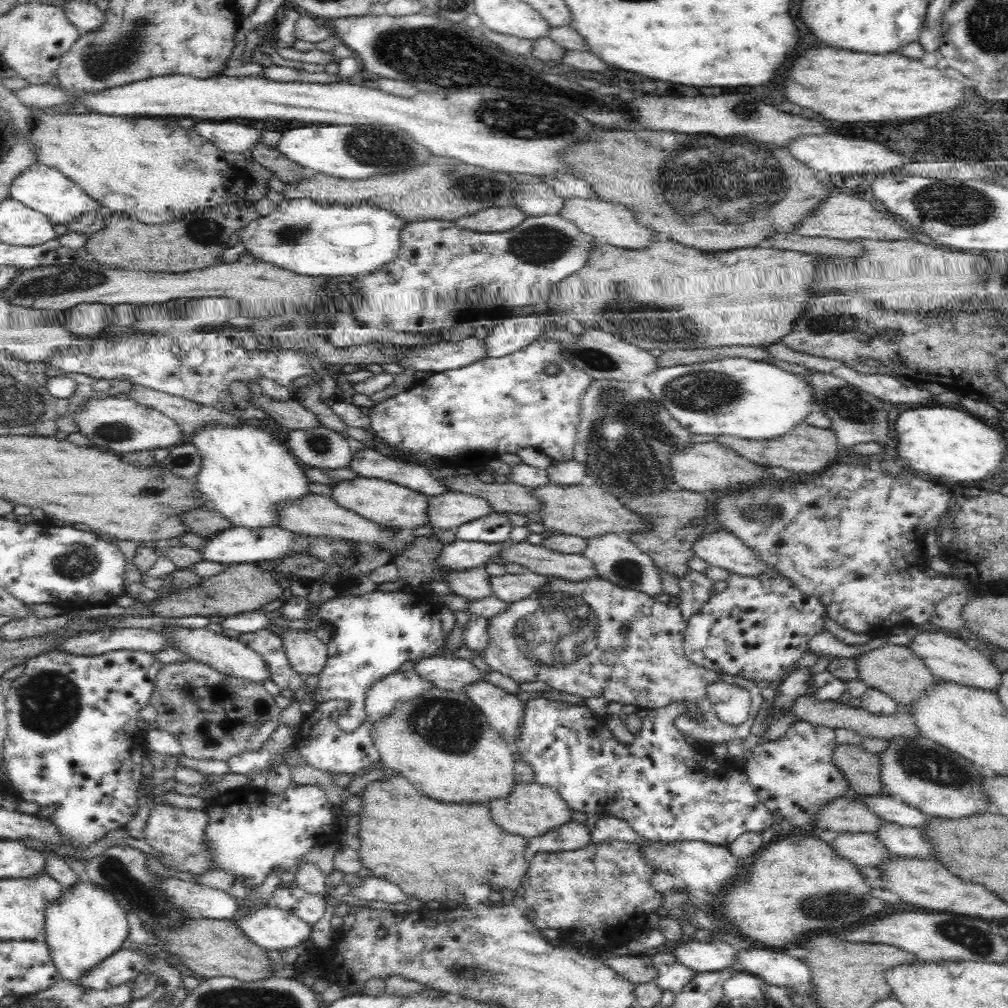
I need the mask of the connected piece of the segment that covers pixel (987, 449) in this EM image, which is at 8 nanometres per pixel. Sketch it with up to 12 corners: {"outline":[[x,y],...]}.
{"outline":[[942,406],[897,413],[895,460],[923,478],[980,480],[1006,446]]}

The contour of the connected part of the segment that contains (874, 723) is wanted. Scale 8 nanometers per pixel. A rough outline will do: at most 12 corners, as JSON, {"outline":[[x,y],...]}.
{"outline":[[800,696],[792,712],[814,725],[861,738],[918,735],[900,710],[874,716],[840,701]]}

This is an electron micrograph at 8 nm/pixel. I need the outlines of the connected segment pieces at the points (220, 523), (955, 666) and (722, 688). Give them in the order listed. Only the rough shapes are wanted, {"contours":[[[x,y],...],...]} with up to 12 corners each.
{"contours":[[[207,504],[182,512],[189,532],[214,536],[232,526]],[[936,629],[908,648],[934,677],[998,692],[1002,672],[981,645]],[[717,683],[707,694],[722,722],[747,721],[751,695]]]}

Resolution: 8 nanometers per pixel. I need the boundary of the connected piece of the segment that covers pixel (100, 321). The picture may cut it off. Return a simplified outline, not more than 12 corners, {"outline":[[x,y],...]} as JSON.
{"outline":[[77,304],[64,313],[74,334],[106,326],[104,304]]}

